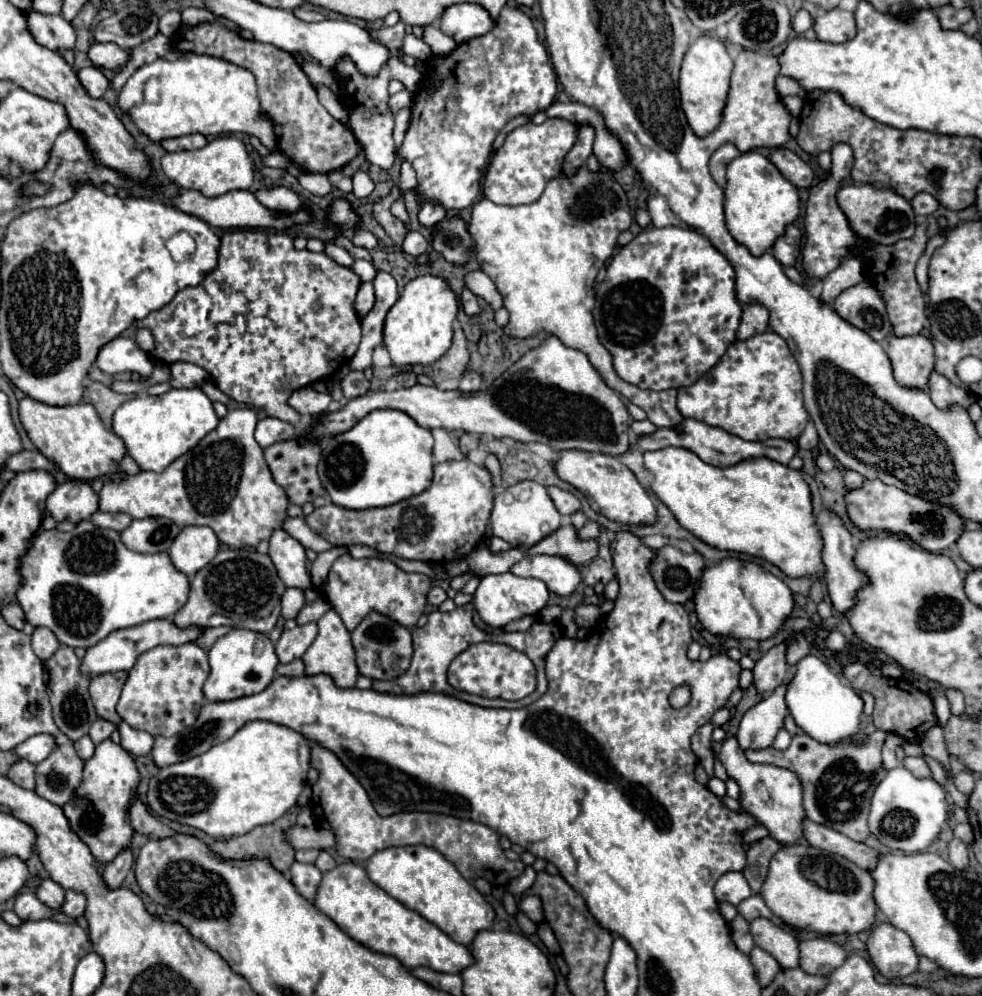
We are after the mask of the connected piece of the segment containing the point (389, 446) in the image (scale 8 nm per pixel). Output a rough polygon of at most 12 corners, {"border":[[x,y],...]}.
{"border":[[378,409],[330,439],[332,503],[394,505],[430,487],[432,431]]}

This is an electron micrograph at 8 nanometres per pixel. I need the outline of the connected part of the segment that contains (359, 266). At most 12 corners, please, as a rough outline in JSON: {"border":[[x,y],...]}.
{"border":[[354,261],[352,271],[362,281],[372,281],[376,267],[368,261]]}

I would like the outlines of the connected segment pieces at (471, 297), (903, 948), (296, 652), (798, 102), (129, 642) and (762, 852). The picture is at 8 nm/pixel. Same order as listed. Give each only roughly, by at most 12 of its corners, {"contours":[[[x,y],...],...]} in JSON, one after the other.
{"contours":[[[464,289],[460,295],[462,309],[468,317],[480,313],[478,297]],[[890,923],[866,943],[886,979],[918,971],[912,939]],[[316,623],[284,631],[276,643],[280,663],[300,659],[318,635]],[[788,95],[784,105],[792,117],[800,115],[802,97]],[[152,619],[112,631],[86,651],[88,677],[130,671],[158,645],[194,643],[200,627]],[[764,837],[748,849],[742,873],[754,893],[762,889],[780,843]]]}

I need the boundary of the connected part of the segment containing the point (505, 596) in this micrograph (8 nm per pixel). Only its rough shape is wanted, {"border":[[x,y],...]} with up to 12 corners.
{"border":[[484,575],[474,593],[492,627],[536,615],[548,603],[540,579]]}

